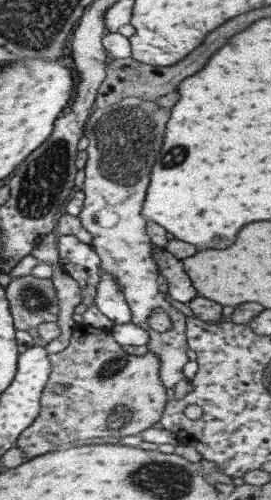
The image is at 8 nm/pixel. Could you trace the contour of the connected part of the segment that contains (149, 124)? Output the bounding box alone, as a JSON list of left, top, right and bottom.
[77,96,188,388]

